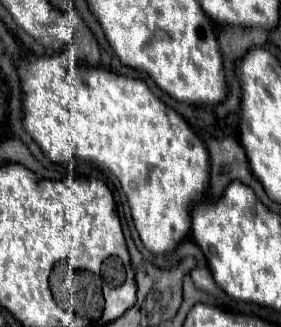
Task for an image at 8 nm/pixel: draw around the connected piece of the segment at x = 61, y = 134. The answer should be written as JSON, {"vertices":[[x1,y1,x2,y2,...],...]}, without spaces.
{"vertices":[[66,52,58,56,28,54,20,62,20,80,24,90,24,128,38,142,52,162,66,162,72,156,106,166,122,184,128,198,136,230,142,244,152,254,172,254,190,234,190,202,202,202,210,182,210,156,202,138,192,132,186,120,166,106,144,80,130,78,101,66,78,66]]}

